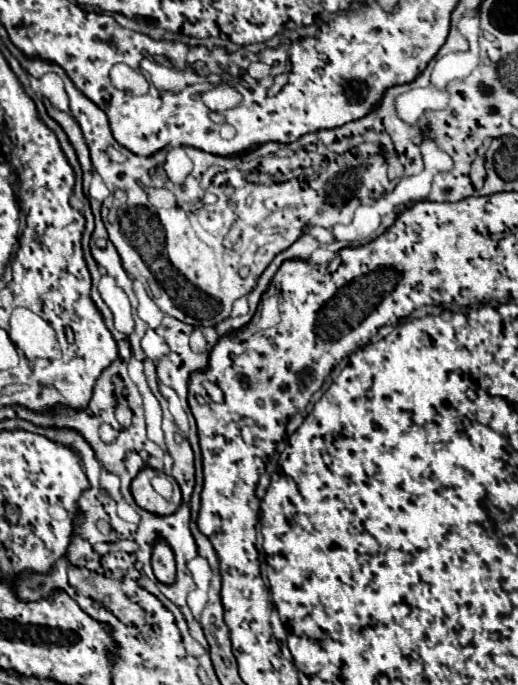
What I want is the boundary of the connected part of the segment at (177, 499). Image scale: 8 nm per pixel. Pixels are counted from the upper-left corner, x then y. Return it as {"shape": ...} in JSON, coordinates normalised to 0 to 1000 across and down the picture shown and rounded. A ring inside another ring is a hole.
{"shape":[[[278,683],[270,686],[270,692],[255,701],[251,707],[251,718],[259,724],[259,733],[266,742],[290,747],[290,750],[332,750],[347,733],[351,733],[351,724],[347,724],[347,712],[340,707],[340,701],[332,701],[336,707],[336,727],[328,733],[320,733],[309,721],[297,718],[297,712],[290,709],[290,701],[301,695],[305,689],[293,686],[293,683]]]}

